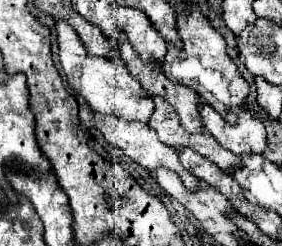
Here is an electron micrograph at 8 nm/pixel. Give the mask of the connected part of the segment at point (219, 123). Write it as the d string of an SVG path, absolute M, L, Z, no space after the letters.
M202 104L200 116L204 118L204 128L226 148L232 150L236 156L242 154L262 154L266 150L266 128L264 124L254 118L248 110L240 112L236 124L228 124L212 106Z

